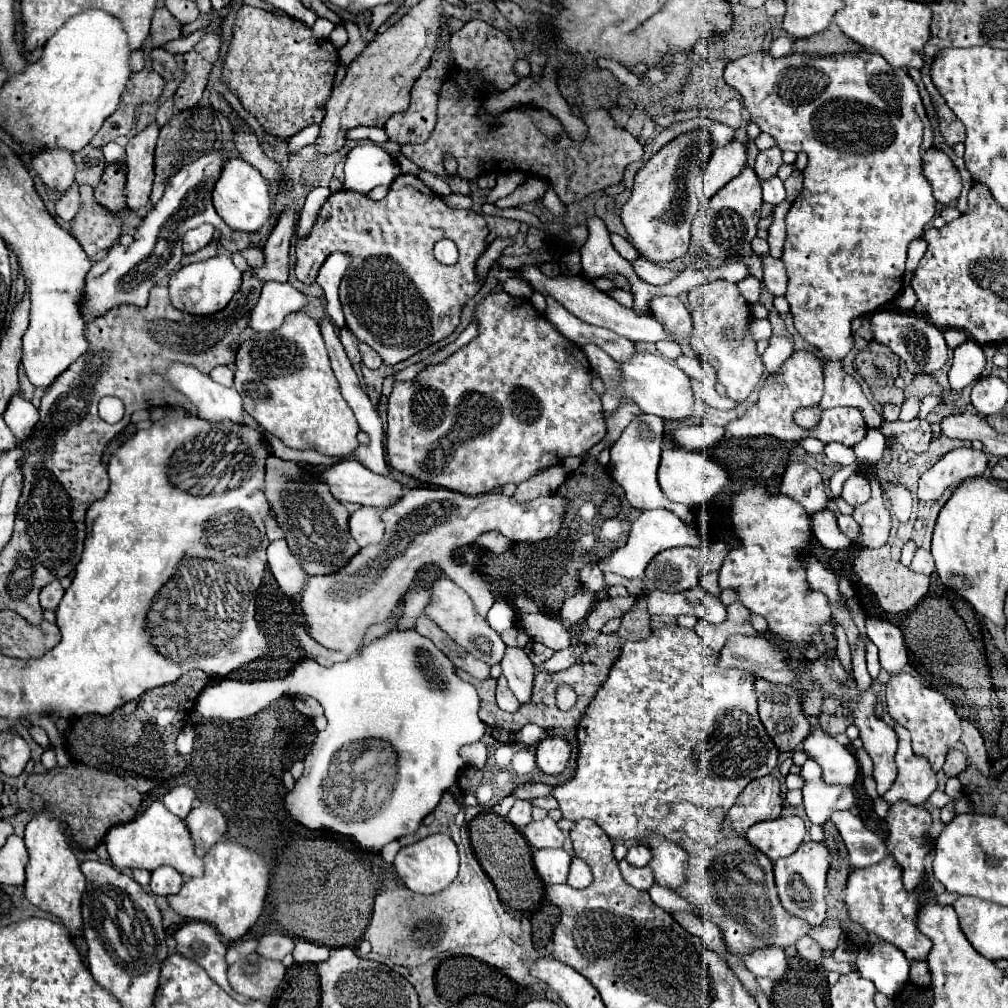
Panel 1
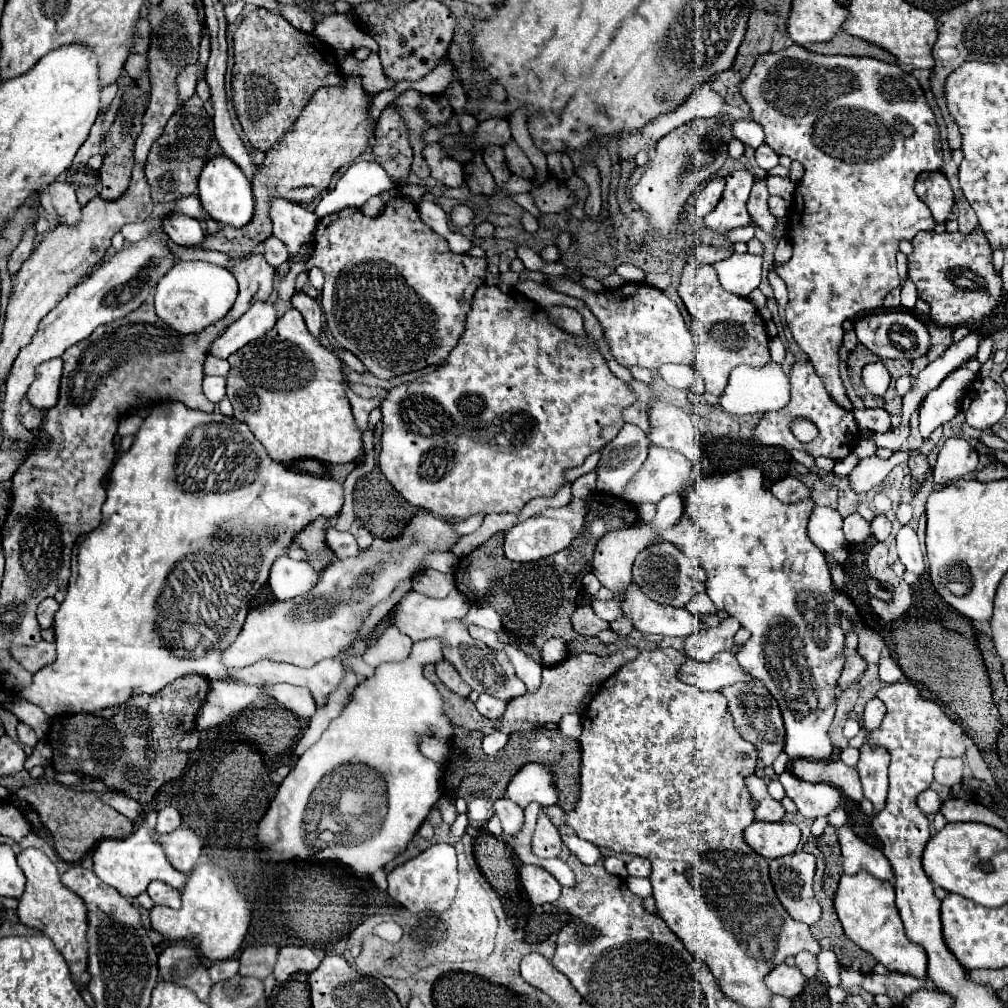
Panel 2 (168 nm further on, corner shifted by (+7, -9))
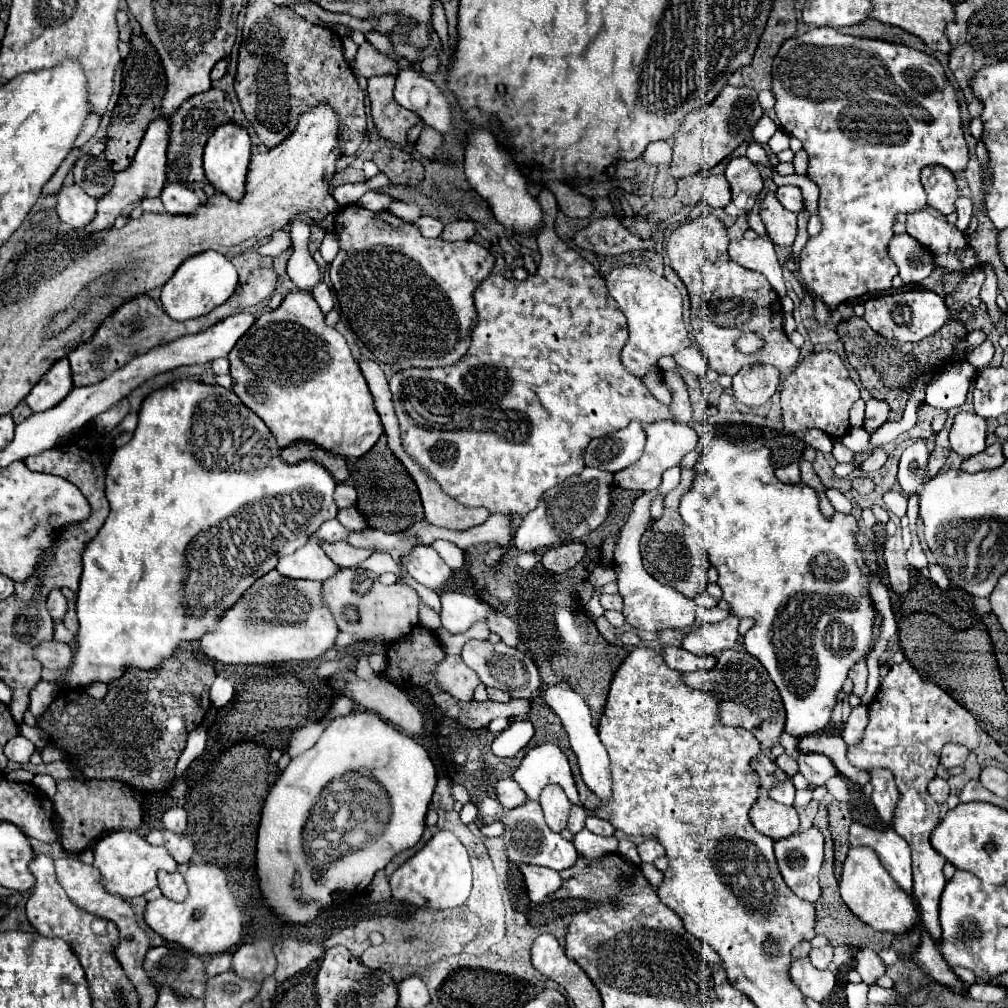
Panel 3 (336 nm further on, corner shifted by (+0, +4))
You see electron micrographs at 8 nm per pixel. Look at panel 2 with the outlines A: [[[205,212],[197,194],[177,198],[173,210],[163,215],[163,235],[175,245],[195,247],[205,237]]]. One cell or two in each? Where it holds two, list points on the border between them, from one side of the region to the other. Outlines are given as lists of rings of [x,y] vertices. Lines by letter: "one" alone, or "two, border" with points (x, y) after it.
A: two, border (172, 211), (178, 211), (202, 221)

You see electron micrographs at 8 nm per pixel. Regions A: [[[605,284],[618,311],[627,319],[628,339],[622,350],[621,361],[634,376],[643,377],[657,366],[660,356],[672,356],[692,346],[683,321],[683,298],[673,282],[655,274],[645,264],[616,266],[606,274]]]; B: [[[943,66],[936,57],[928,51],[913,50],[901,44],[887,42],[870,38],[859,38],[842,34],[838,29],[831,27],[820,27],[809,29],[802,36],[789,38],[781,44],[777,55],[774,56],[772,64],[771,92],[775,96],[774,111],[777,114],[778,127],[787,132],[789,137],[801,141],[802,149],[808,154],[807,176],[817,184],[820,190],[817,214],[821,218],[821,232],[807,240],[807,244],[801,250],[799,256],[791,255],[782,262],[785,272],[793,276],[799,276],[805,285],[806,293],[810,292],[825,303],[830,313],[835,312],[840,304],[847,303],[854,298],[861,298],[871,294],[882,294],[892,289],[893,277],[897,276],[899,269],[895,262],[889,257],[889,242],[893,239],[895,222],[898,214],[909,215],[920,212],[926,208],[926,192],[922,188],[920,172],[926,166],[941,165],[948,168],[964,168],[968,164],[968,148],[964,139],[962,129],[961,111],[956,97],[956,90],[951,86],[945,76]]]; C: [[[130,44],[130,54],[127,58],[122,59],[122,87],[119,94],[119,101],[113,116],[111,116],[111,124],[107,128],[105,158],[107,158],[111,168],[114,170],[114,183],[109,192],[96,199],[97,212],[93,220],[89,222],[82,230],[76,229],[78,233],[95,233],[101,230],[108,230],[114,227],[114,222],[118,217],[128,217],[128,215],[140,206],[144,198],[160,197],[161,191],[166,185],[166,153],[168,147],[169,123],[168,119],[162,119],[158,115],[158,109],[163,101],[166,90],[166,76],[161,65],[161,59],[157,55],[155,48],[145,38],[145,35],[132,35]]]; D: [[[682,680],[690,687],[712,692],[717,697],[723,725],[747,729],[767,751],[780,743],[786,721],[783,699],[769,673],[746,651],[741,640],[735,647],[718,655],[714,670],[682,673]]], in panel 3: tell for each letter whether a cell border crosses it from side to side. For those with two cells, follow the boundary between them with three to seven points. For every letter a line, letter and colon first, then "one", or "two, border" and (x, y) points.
A: one
B: one
C: two, border (159, 116), (148, 124), (129, 165), (125, 169), (114, 173)
D: one

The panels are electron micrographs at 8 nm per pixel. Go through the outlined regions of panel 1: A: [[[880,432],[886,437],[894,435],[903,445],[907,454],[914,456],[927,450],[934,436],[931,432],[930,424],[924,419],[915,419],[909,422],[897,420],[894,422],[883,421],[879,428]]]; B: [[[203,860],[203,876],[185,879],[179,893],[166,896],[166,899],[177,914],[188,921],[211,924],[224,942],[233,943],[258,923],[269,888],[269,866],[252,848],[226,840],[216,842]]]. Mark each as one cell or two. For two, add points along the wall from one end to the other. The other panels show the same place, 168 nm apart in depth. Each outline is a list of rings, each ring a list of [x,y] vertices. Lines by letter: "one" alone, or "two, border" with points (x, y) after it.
A: one
B: one

